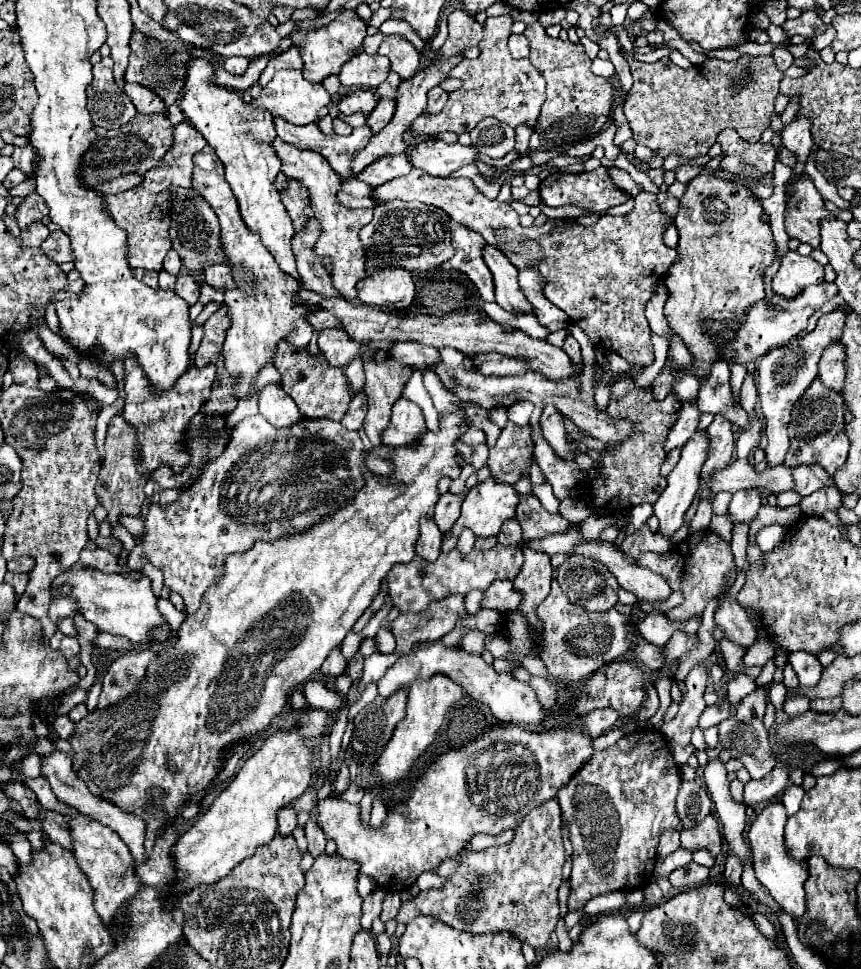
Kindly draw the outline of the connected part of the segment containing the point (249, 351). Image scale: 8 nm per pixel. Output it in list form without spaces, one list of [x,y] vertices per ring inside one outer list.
[[[206,146],[200,152],[196,152],[192,184],[194,184],[194,190],[212,206],[212,210],[216,212],[220,220],[220,248],[224,256],[228,258],[228,262],[232,264],[232,270],[242,268],[246,272],[252,272],[254,276],[252,294],[246,294],[238,282],[234,282],[234,286],[226,288],[224,292],[224,304],[228,306],[232,326],[226,332],[222,354],[224,354],[226,368],[232,374],[242,378],[240,386],[236,388],[236,396],[244,398],[250,394],[250,382],[256,376],[256,372],[262,366],[272,362],[272,354],[276,350],[278,340],[282,338],[288,340],[290,346],[296,346],[296,350],[308,346],[314,332],[310,324],[310,316],[316,314],[320,308],[310,306],[310,304],[300,304],[296,300],[298,292],[302,290],[302,284],[290,274],[286,274],[284,270],[280,270],[270,250],[260,242],[260,236],[248,230],[248,226],[244,224],[240,216],[240,208],[236,206],[236,198],[224,178],[224,166],[220,158],[216,158],[216,152],[212,150],[212,146]]]

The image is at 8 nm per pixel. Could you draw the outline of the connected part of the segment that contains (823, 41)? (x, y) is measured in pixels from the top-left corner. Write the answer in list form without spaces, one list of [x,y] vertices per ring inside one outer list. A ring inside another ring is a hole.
[[[828,26],[828,28],[826,28],[826,32],[824,32],[824,36],[814,38],[814,40],[810,42],[810,48],[814,48],[816,52],[822,52],[822,50],[824,50],[824,48],[830,44],[832,36],[834,36],[834,30],[832,30],[832,26]]]

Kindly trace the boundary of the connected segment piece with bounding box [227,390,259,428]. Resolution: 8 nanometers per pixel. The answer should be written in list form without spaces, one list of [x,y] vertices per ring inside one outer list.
[[[256,390],[252,391],[250,399],[241,399],[238,401],[236,408],[228,415],[228,426],[233,428],[238,421],[244,418],[259,413],[258,410],[258,393]]]

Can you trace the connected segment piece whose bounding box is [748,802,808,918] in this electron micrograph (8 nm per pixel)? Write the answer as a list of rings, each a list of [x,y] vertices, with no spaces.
[[[780,802],[764,804],[750,826],[748,840],[750,840],[752,852],[754,852],[756,878],[790,916],[800,918],[800,914],[804,914],[804,906],[806,906],[804,882],[808,878],[808,866],[806,866],[806,862],[796,862],[794,858],[788,858],[788,854],[784,850],[784,824],[786,824],[786,820],[788,820],[788,816],[786,816],[784,804],[780,804]]]

